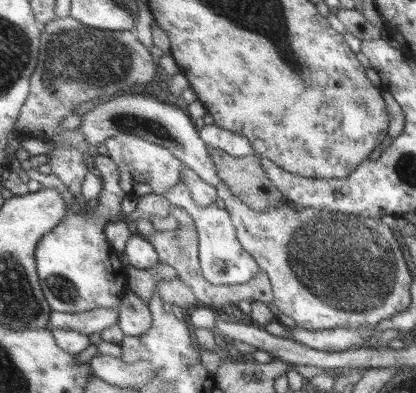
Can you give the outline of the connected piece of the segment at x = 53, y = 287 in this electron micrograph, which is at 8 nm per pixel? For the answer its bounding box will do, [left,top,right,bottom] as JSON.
[39,153,128,313]

